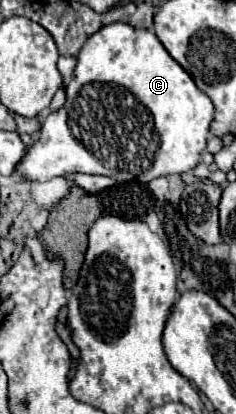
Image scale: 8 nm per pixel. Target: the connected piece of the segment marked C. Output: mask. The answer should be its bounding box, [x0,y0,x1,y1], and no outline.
[16,22,214,182]

